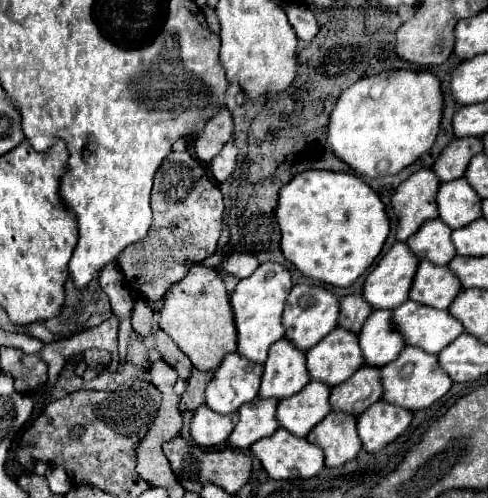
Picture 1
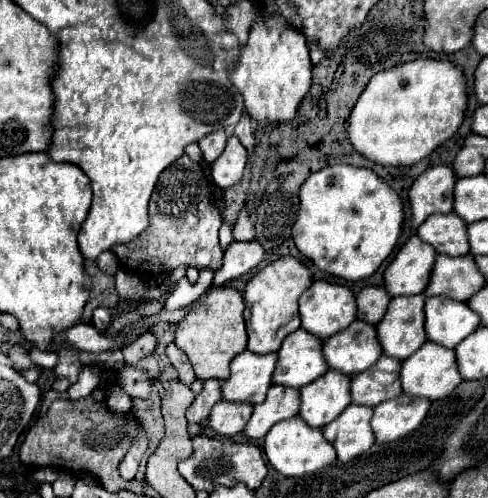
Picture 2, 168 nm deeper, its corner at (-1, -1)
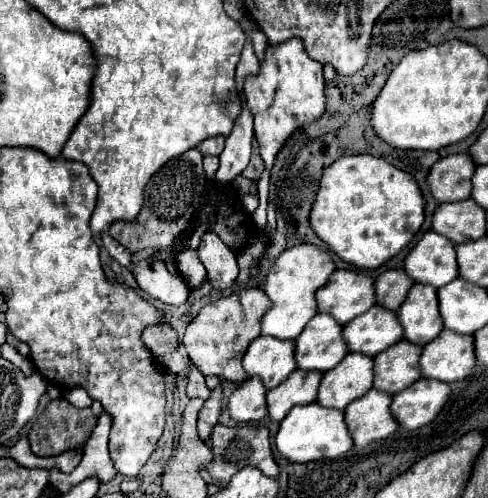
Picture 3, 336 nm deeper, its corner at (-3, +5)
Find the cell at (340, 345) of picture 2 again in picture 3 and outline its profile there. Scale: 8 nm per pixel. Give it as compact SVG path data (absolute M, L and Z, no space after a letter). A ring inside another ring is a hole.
M378 304L344 326L344 340L348 344L348 350L368 356L380 354L402 338L404 328L396 318L396 312L386 310Z

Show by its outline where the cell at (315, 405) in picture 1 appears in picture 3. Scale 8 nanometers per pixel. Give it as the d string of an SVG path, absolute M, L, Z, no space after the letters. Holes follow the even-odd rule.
M350 352L336 368L328 370L318 390L318 404L344 410L372 388L374 358Z

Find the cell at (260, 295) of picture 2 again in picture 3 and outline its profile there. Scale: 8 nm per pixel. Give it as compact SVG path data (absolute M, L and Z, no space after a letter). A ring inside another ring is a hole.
M300 244L284 250L274 262L274 266L270 268L262 284L262 290L272 300L272 308L262 318L262 334L268 334L280 340L298 338L304 326L318 314L318 304L314 298L316 290L328 282L334 270L336 270L336 264L332 256L318 246Z

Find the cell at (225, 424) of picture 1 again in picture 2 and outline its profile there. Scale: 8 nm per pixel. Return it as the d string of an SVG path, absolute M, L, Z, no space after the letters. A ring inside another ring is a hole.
M220 400L210 410L208 422L218 436L232 438L238 432L242 432L242 428L250 420L250 412L252 412L250 404L226 404L224 400Z

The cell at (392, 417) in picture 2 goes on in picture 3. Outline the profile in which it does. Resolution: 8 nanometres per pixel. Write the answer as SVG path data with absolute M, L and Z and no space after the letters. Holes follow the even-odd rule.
M420 378L410 388L394 394L392 414L396 416L400 428L416 430L436 418L450 398L450 386L446 382L436 382Z

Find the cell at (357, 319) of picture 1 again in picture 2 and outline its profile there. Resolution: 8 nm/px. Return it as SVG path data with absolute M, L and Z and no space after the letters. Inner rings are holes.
M368 286L356 296L356 306L358 306L356 318L374 326L378 324L378 320L382 320L388 308L388 302L390 302L390 296L386 296L384 288Z

